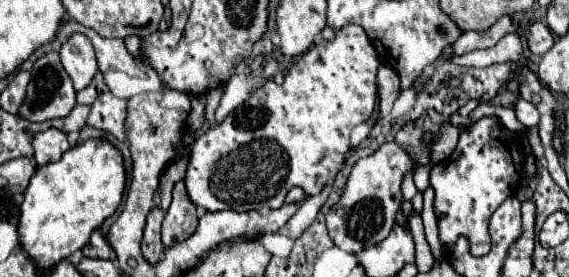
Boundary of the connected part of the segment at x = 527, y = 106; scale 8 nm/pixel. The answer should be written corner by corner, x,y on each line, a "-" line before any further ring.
520,98
520,100
516,102
514,110
516,110
516,118
518,118
526,128
530,128
530,126
538,126
540,114
538,114
538,110
534,108
534,104
530,104
530,102
526,102
526,100

